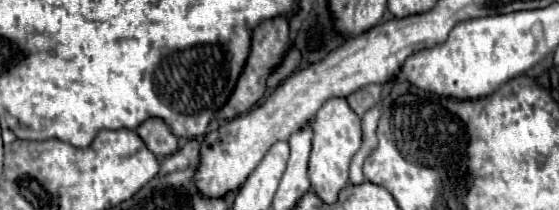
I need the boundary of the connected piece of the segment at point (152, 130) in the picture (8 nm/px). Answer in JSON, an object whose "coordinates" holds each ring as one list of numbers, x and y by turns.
{"coordinates":[[148,119,136,129,144,145,156,153,156,157,168,157,178,149,178,139,172,135,168,125,160,119]]}

